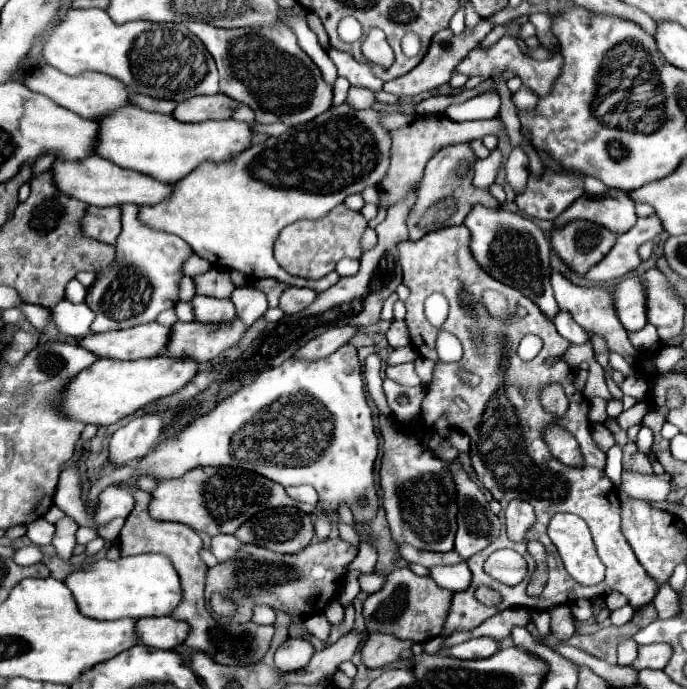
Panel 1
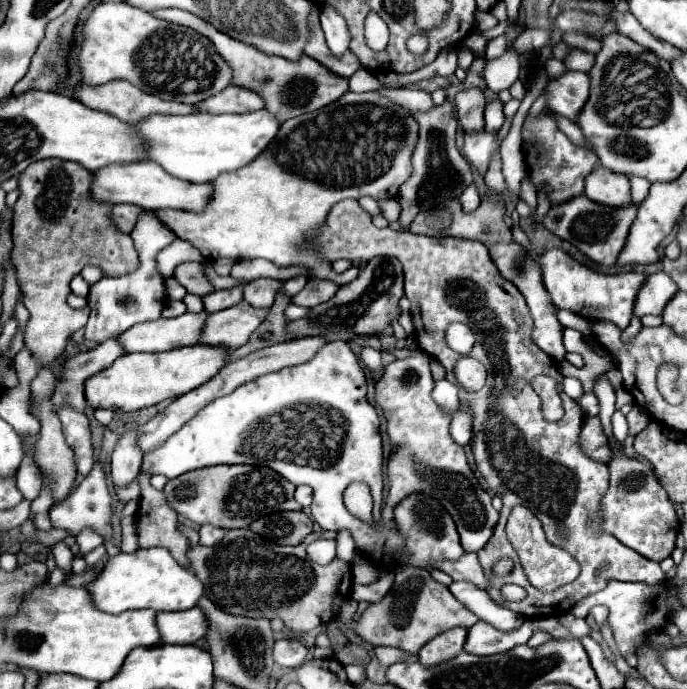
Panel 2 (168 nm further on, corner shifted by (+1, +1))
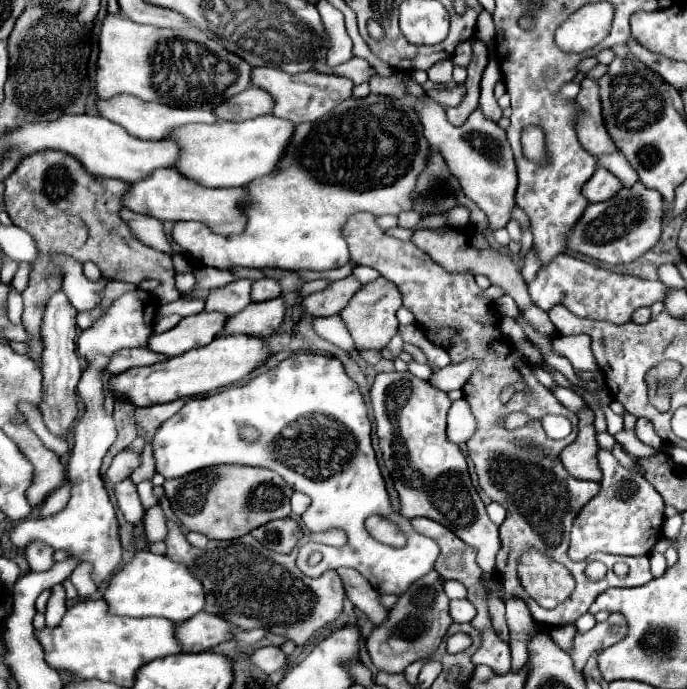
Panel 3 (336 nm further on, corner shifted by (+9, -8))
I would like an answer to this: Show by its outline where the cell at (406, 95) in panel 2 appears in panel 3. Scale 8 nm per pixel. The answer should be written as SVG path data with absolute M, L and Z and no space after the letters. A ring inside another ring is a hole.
M421 96L419 100L415 100L413 110L417 112L419 122L423 126L423 136L429 140L431 146L435 146L443 154L451 174L459 178L465 196L471 198L485 212L489 228L503 228L511 218L517 186L515 160L511 146L505 138L505 130L501 130L495 122L483 118L481 110L475 110L463 126L453 126L445 116L445 108L429 96Z

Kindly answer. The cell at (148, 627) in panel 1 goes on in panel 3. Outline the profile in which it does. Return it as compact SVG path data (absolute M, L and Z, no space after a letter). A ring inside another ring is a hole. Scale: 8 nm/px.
M199 612L175 626L175 638L183 652L205 652L225 640L231 640L233 626L223 618Z

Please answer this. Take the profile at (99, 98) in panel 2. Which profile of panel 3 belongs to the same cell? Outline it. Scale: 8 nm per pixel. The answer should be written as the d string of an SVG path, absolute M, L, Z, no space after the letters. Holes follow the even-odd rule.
M117 94L109 100L97 100L95 102L99 114L119 126L123 126L129 134L133 134L135 138L165 138L169 130L183 126L183 124L191 124L191 122L207 122L213 124L217 122L213 112L205 112L205 110L179 110L179 108L171 108L171 106L163 106L157 102L143 102L135 96L129 94Z

